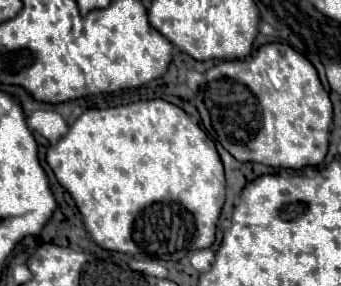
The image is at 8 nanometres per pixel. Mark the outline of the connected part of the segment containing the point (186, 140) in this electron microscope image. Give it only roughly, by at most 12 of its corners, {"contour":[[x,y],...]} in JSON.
{"contour":[[163,99],[85,111],[47,163],[91,239],[211,247],[215,143]]}

